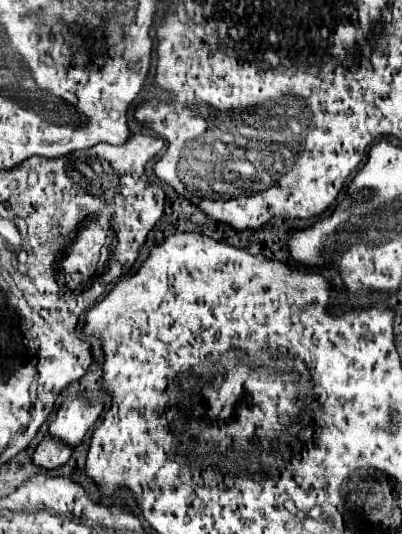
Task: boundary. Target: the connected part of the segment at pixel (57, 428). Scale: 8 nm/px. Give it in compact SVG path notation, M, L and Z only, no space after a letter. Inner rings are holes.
M65 397L65 403L55 413L55 419L49 423L47 433L49 437L75 449L77 445L81 445L85 433L97 421L101 411L103 411L101 403L91 403L77 397Z

